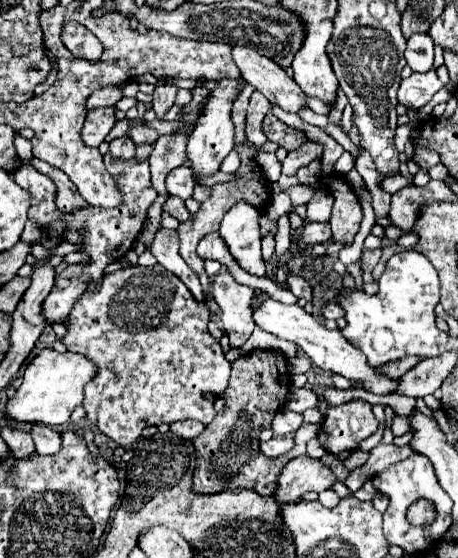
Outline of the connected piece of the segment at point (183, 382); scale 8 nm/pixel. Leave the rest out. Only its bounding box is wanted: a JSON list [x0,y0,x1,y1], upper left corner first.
[61,265,229,447]

